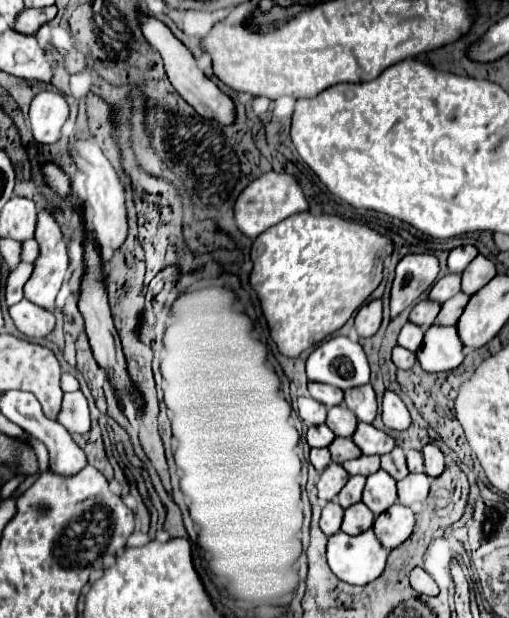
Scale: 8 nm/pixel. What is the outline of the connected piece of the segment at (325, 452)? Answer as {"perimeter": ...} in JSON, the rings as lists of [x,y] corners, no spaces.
{"perimeter":[[[311,449],[311,463],[317,471],[323,471],[331,463],[329,449]]]}

